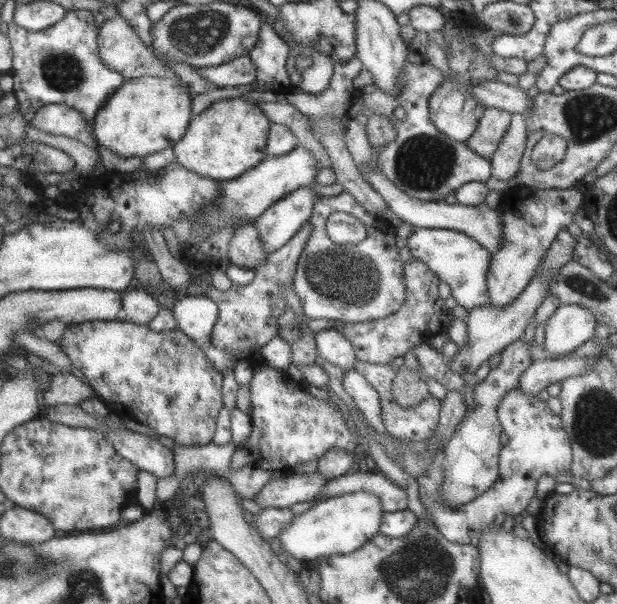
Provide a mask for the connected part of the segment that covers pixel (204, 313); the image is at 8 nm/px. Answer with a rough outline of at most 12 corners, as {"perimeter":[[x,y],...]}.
{"perimeter":[[207,295],[173,304],[182,331],[222,374],[232,357],[210,340],[217,306]]}

